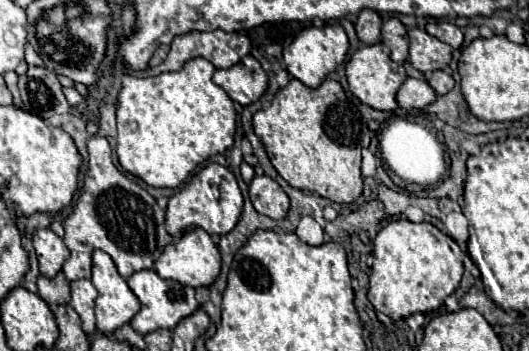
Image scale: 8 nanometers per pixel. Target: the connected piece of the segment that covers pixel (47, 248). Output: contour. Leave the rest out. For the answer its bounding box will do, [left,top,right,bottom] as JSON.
[32,228,70,278]

